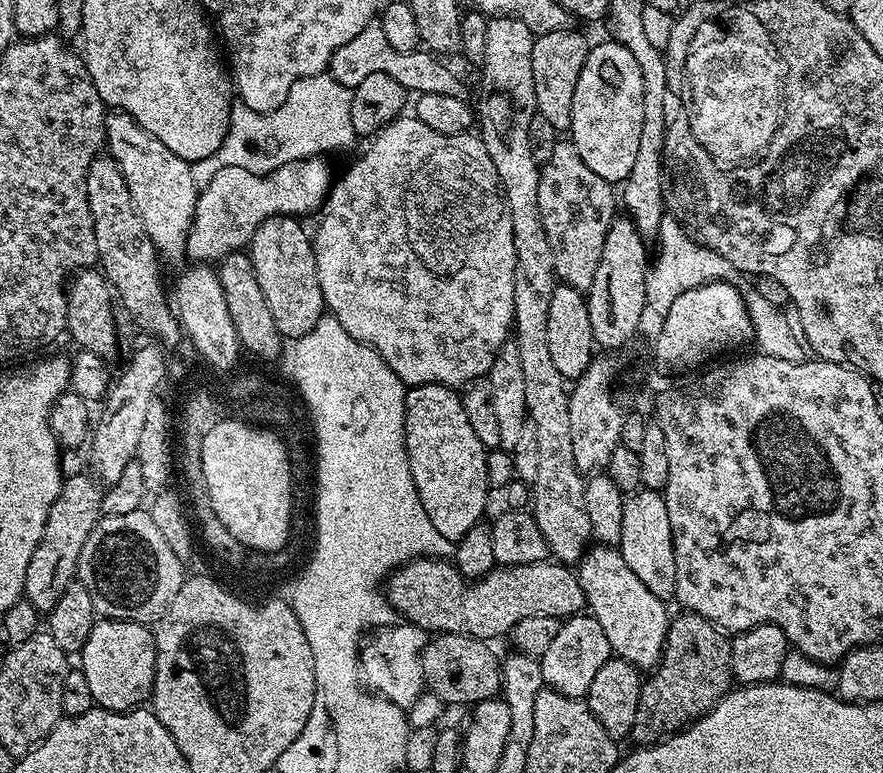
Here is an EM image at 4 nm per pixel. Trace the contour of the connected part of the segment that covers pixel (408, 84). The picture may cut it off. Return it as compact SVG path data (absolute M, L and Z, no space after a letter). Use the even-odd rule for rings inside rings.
M373 22L364 27L362 34L350 38L346 46L338 46L338 50L334 50L328 63L327 75L334 77L342 86L353 89L370 74L390 74L394 82L402 82L402 86L412 94L433 92L450 94L450 98L468 100L470 94L467 86L440 60L443 59L437 58L428 50L394 50L394 46L390 46L390 41L386 39L386 34L382 34L379 23Z

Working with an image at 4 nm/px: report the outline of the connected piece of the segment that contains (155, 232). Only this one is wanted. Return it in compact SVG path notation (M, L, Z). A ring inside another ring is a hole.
M119 110L109 111L104 117L104 143L107 155L111 156L118 170L122 170L122 178L126 178L126 186L130 189L130 202L134 202L134 210L138 218L142 218L142 226L152 240L157 253L164 257L174 255L179 248L181 251L188 239L198 195L198 189L192 177L192 164L178 158L178 154L162 146L162 142L158 142L154 134L142 130L142 126L138 126L133 116Z

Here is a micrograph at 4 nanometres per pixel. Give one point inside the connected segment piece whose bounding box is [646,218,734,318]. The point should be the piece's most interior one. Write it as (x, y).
(683, 264)

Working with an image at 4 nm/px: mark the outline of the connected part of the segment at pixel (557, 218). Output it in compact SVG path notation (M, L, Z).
M558 142L554 146L554 154L550 154L540 169L538 210L554 254L557 281L587 293L606 246L606 234L618 216L617 189L598 178L598 174L582 162L582 154L578 154L571 142Z

